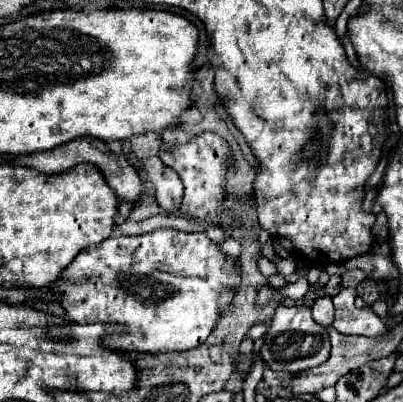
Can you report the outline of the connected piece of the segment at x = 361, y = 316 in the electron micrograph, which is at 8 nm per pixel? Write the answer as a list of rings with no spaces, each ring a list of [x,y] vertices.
[[[348,287],[342,289],[336,297],[332,297],[334,301],[334,329],[338,333],[344,335],[384,335],[386,325],[380,321],[378,315],[374,315],[374,311],[370,307],[358,309],[354,305],[356,301],[356,289]]]

